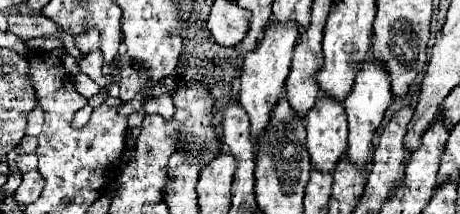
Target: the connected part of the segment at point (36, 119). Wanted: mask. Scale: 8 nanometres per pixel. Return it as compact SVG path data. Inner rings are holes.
M37 99L34 110L32 110L32 112L28 114L27 118L28 124L26 135L38 136L42 132L42 128L44 125L44 116Z

